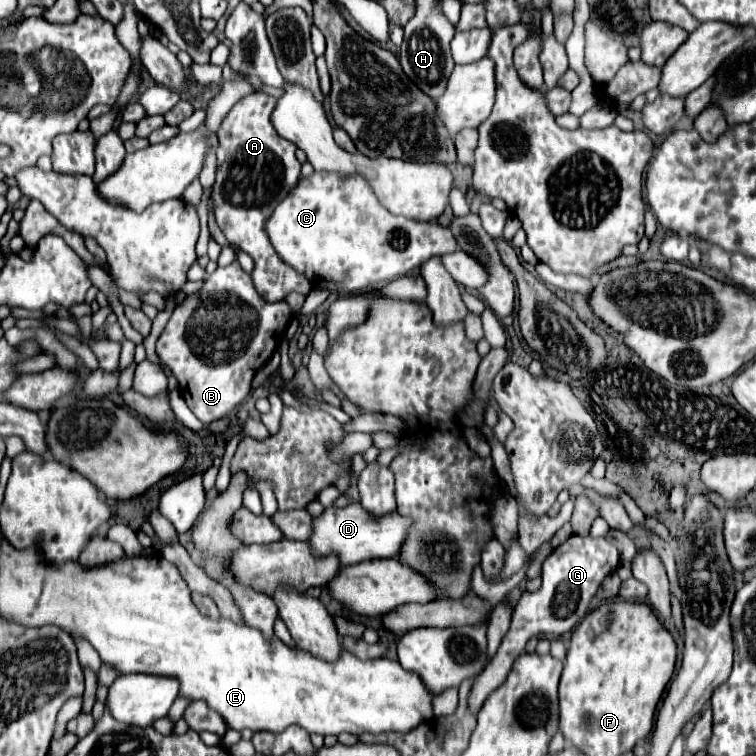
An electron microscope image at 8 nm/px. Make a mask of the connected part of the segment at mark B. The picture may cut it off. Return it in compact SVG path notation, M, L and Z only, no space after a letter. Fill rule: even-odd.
M233 261L227 267L217 267L195 295L189 295L183 305L175 307L165 331L157 339L157 355L165 365L169 365L169 369L177 377L179 391L193 415L209 425L231 413L239 403L243 403L243 399L251 391L253 375L271 359L291 319L291 307L285 301L267 303L259 299L259 293L251 283L251 275L247 275L241 265Z

